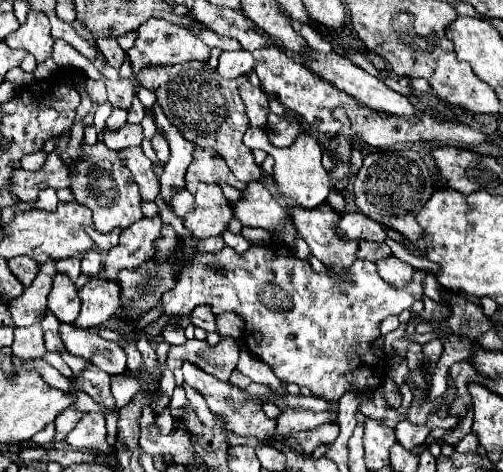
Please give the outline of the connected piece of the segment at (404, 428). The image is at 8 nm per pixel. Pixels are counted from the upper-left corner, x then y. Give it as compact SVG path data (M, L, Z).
M406 419L396 425L396 441L404 449L412 449L416 445L422 445L424 439L428 437L430 429L426 425L410 425Z

